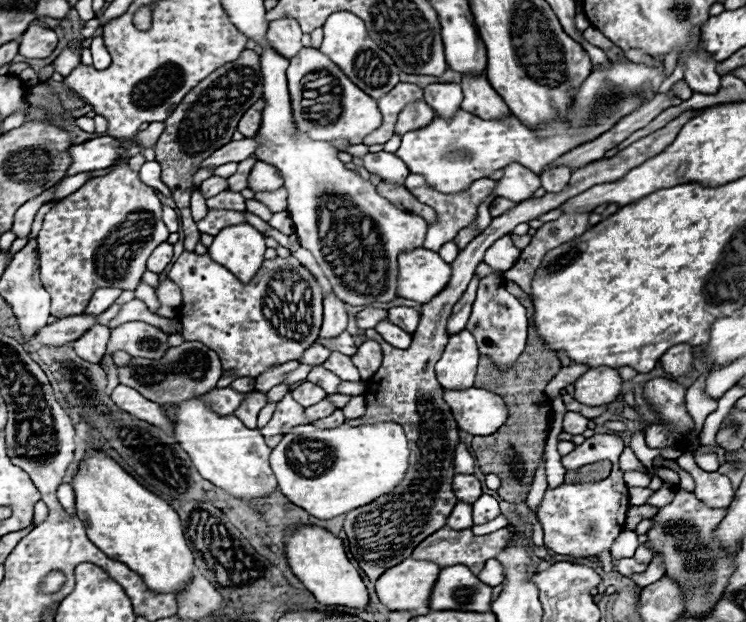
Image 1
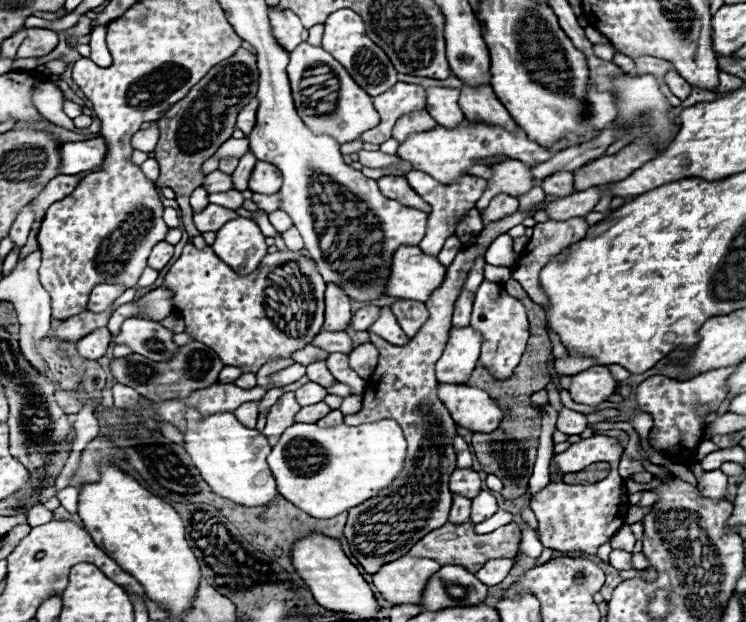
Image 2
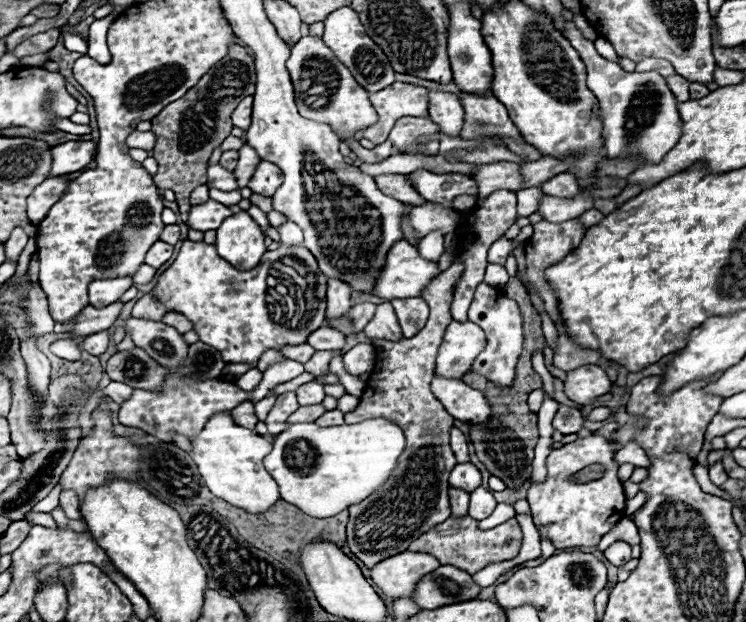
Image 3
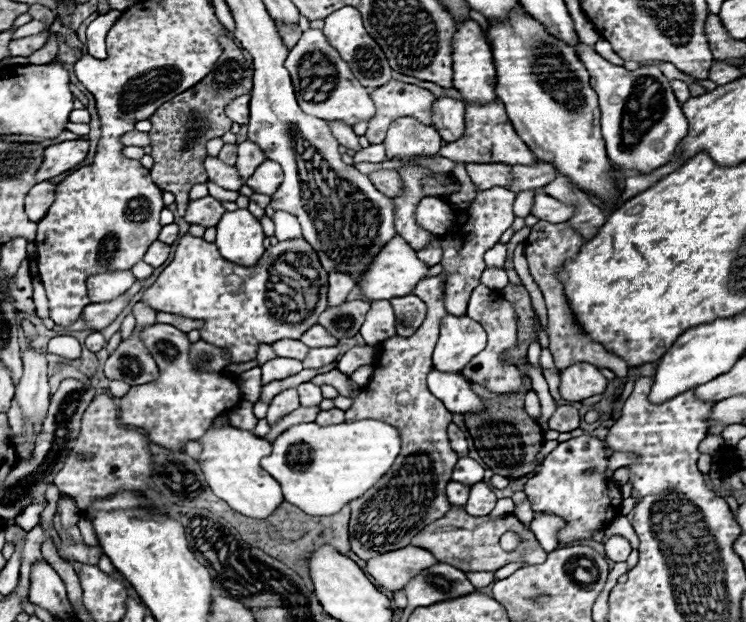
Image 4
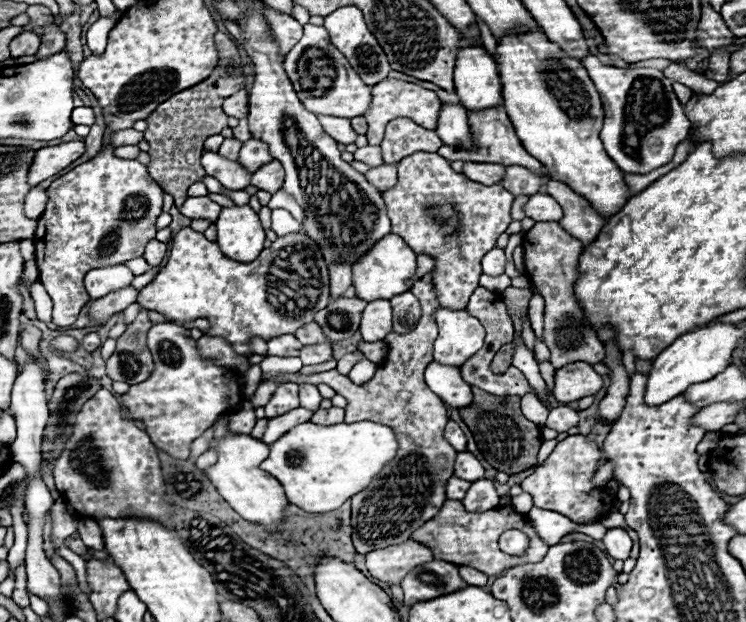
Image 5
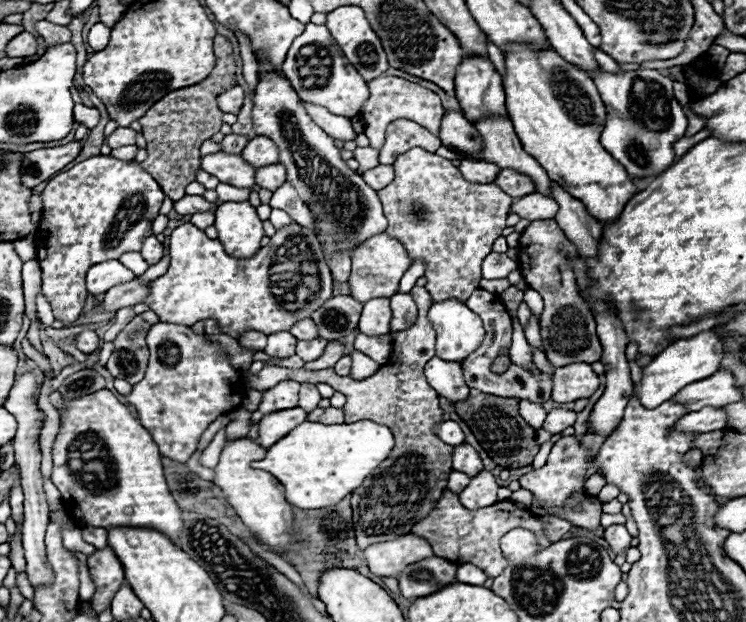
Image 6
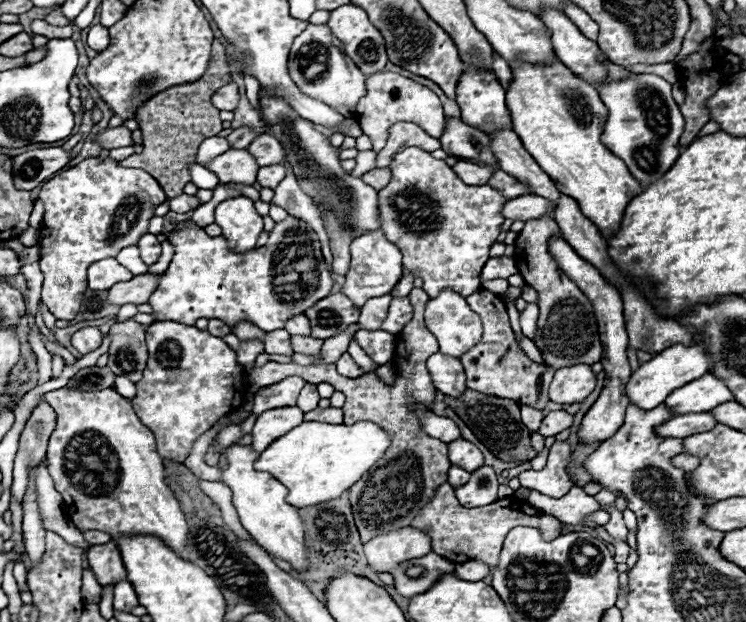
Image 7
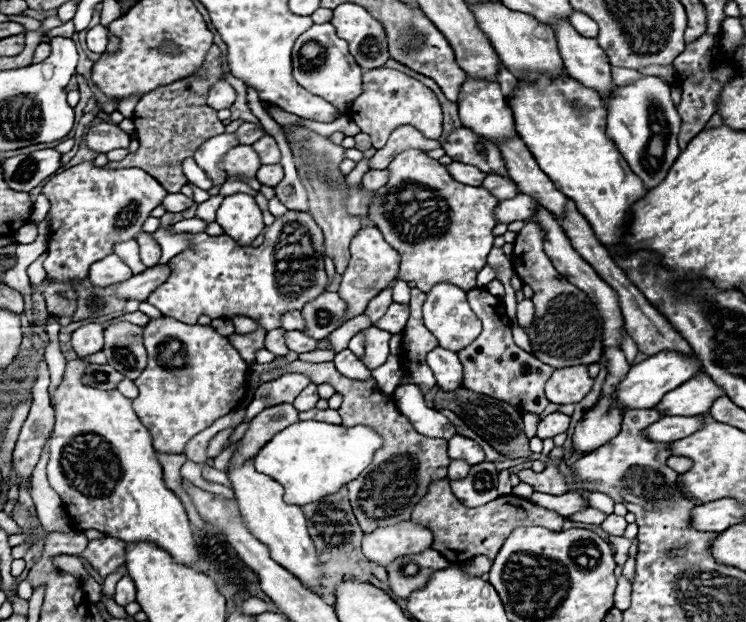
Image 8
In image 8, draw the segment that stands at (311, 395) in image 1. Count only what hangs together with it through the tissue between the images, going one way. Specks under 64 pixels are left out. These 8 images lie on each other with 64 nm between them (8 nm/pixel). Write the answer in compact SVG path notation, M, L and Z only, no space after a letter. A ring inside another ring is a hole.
M308 384L308 386L296 396L296 400L294 400L292 404L294 404L294 408L296 408L298 412L302 412L302 410L312 410L312 408L316 406L316 402L318 402L316 386L314 386L314 384Z

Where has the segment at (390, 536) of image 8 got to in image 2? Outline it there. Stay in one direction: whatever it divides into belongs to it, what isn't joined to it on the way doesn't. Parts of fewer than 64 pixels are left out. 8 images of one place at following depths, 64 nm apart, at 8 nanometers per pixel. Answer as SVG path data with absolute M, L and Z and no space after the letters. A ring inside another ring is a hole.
M400 556L384 564L374 576L372 582L392 606L396 604L420 604L422 588L426 580L438 572L440 564L430 558L414 558L414 556Z

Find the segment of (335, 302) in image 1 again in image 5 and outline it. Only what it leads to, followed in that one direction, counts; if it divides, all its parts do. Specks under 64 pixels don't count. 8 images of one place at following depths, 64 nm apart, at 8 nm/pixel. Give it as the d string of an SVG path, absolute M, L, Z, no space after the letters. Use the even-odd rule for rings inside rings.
M334 262L330 264L330 282L332 282L332 298L336 300L338 296L342 296L342 292L352 286L352 266L346 262Z

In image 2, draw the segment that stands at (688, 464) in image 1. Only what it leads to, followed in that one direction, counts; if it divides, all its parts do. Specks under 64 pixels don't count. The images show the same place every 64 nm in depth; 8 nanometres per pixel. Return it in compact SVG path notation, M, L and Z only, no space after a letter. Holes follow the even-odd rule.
M710 470L702 476L702 480L698 482L698 488L708 498L722 500L726 498L726 484L728 484L728 476L722 470Z

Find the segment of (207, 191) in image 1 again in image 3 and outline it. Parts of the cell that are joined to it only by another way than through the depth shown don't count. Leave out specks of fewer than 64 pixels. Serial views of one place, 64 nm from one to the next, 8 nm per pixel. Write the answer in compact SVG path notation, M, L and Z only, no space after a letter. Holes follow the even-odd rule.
M220 164L208 166L208 186L210 188L222 188L224 192L238 190L238 182L234 178L234 172L222 168Z

